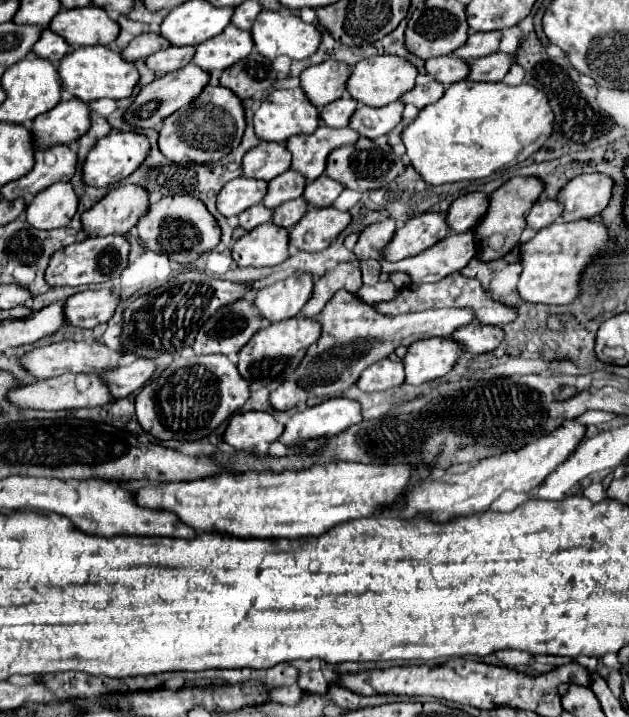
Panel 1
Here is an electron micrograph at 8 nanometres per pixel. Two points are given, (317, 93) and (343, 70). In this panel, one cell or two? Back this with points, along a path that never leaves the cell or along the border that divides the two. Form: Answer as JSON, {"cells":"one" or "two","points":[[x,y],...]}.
{"cells":"one","points":[[326,94]]}

